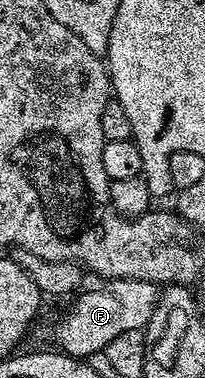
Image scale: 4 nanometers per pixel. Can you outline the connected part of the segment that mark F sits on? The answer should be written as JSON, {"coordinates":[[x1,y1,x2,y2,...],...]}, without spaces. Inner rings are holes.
{"coordinates":[[111,279,100,285,102,287,97,287,94,291,82,290,72,300,74,303,70,305,69,312,57,323,58,344,56,343,56,346,64,354,72,355,75,359,88,360,89,356,104,351,105,346,111,341,115,341,115,337,119,337,122,333,144,331,145,326,151,321,151,313,155,313,159,294,158,284,148,283,146,279]]}

